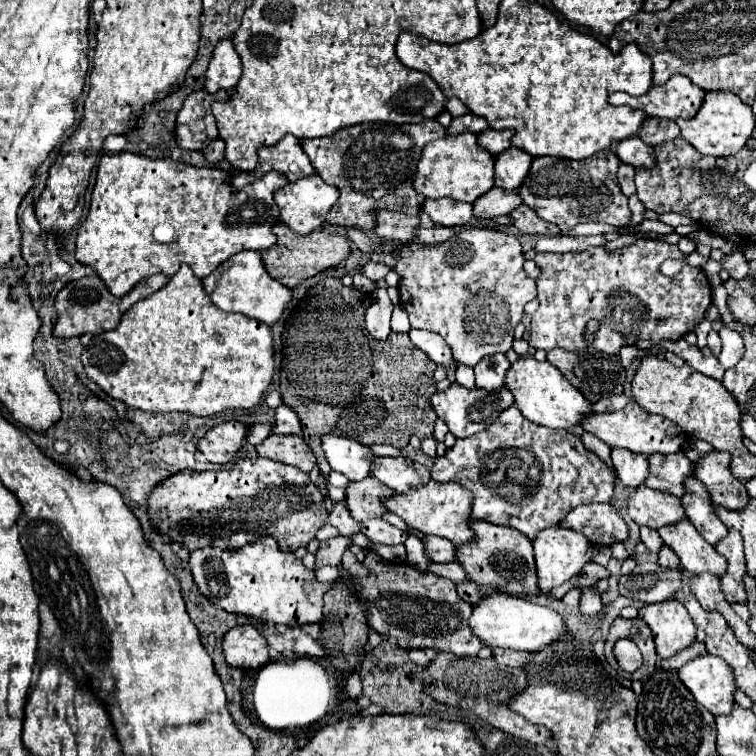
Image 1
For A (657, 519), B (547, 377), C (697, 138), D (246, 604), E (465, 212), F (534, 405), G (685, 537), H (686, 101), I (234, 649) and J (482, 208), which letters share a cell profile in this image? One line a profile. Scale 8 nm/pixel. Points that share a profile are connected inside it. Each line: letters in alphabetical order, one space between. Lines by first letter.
A
B F
C
D
E
G
H
I
J

